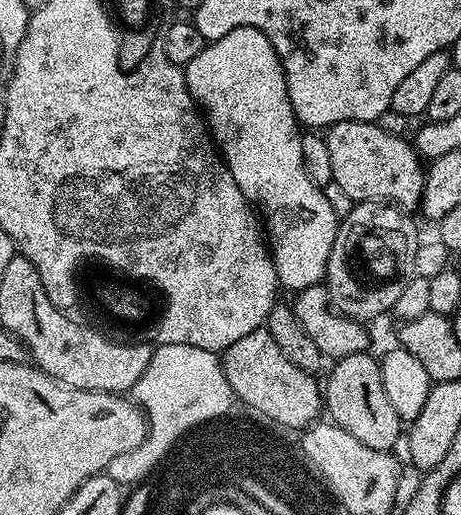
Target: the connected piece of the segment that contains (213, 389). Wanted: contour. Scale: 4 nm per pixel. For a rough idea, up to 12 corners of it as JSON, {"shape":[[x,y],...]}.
{"shape":[[158,344],[132,399],[146,440],[105,475],[141,485],[175,436],[230,416],[219,353]]}

